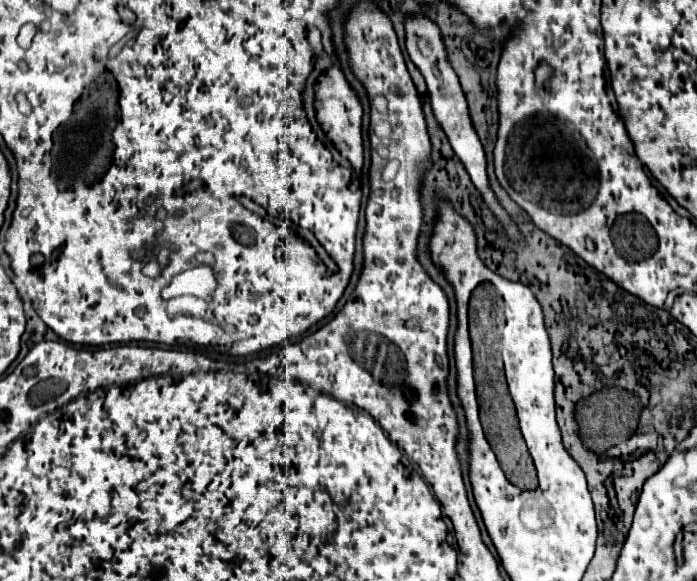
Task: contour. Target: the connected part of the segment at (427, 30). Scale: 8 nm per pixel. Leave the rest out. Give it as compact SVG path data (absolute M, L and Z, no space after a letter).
M418 13L418 15L406 15L406 21L404 21L404 29L406 29L406 51L412 59L412 63L420 69L420 73L424 75L426 79L426 85L428 85L428 91L430 91L430 101L432 101L432 109L434 109L434 115L438 119L438 123L442 125L444 133L448 135L448 141L454 149L454 153L460 157L460 161L464 163L472 183L476 185L476 189L482 193L484 201L488 203L488 207L494 211L494 215L504 223L506 227L506 233L512 241L520 239L520 231L518 227L512 223L512 219L508 219L506 211L496 203L496 197L492 193L492 189L488 187L488 175L486 175L486 155L484 155L484 149L482 149L482 143L472 127L472 121L470 121L470 115L468 115L468 105L466 105L466 97L462 93L462 87L458 83L458 75L454 73L450 61L448 61L448 55L446 55L446 47L444 47L444 39L440 35L440 27L428 19L424 13Z

